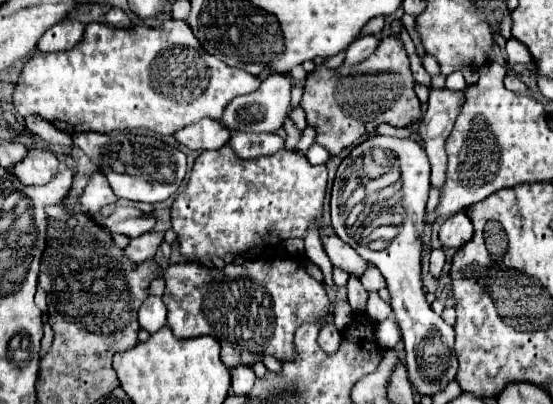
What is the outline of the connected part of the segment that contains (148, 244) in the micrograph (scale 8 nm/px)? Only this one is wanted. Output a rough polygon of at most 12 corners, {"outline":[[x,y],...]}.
{"outline":[[146,232],[124,250],[136,264],[158,252],[164,232]]}

